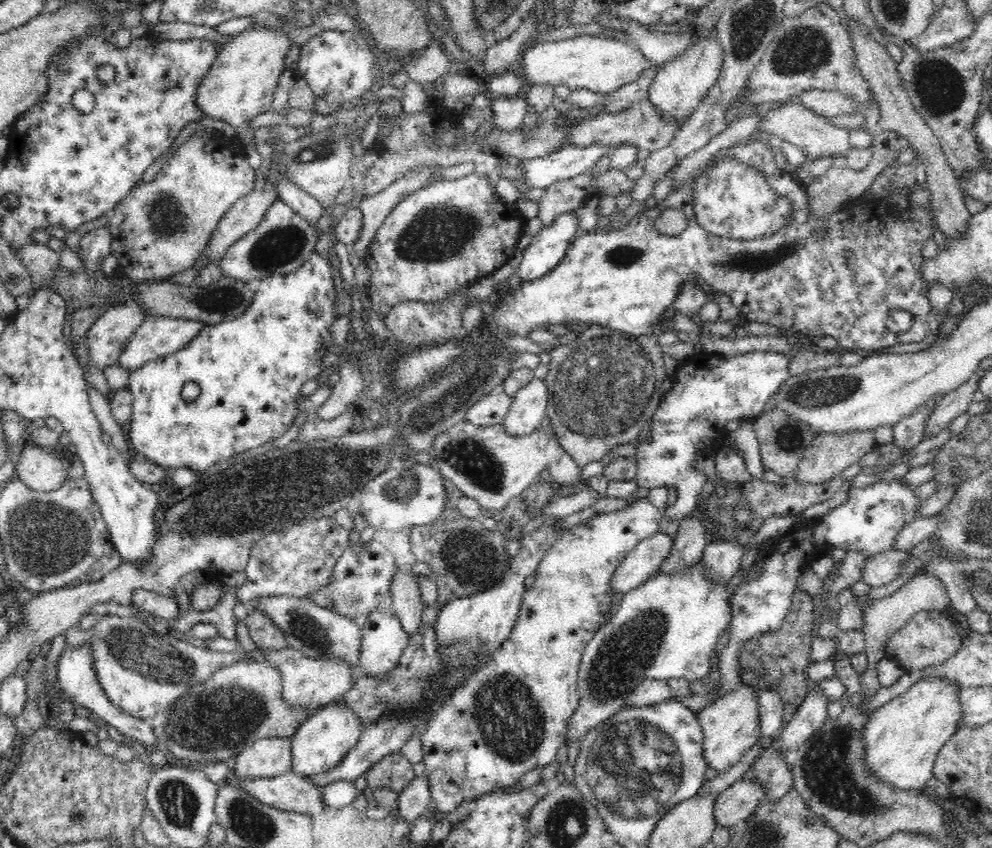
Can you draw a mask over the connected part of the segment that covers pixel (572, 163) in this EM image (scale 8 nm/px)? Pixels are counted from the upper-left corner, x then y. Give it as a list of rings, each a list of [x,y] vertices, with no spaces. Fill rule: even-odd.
[[[572,144],[566,145],[562,147],[560,150],[556,152],[550,152],[550,154],[546,154],[546,156],[538,156],[538,158],[530,158],[530,160],[522,160],[521,169],[523,170],[523,179],[521,179],[521,183],[523,184],[524,181],[531,187],[531,188],[548,188],[550,184],[554,184],[554,182],[558,180],[566,180],[570,178],[574,178],[578,176],[578,174],[584,174],[586,170],[593,170],[598,164],[598,160],[604,156],[604,154],[612,154],[614,150],[616,150],[618,145],[602,145],[602,144],[591,144],[587,147],[576,147]]]

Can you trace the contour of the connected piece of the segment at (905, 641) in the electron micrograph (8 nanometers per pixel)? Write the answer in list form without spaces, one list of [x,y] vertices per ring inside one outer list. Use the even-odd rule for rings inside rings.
[[[945,610],[920,611],[907,620],[898,633],[890,636],[886,644],[886,657],[894,659],[900,667],[907,671],[928,668],[942,664],[954,656],[963,645],[964,639],[966,636],[963,636],[959,628],[952,624]]]

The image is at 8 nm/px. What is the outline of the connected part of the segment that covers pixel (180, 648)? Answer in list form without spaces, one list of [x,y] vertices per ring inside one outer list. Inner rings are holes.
[[[104,615],[87,632],[93,667],[112,705],[128,715],[150,720],[182,696],[192,685],[208,680],[220,668],[244,661],[243,650],[212,652],[184,642],[184,637],[162,636],[137,617]]]

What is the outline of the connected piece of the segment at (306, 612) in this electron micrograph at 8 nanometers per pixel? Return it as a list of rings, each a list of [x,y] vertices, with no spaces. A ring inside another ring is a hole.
[[[265,596],[255,607],[284,633],[287,646],[314,659],[344,659],[359,669],[362,631],[350,617],[314,603],[308,597]]]

